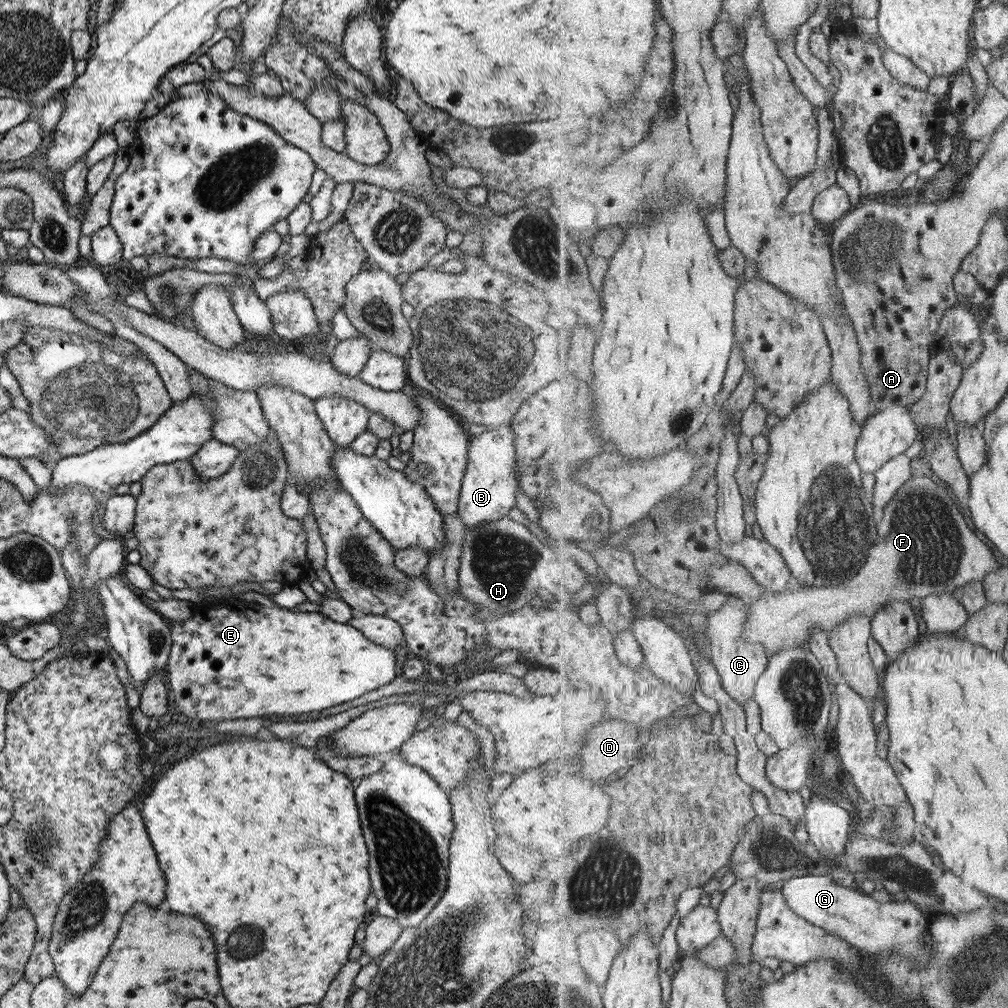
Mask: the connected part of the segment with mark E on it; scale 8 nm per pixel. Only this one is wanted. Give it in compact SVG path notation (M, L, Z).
M231 599L226 606L219 611L215 611L213 606L205 609L195 610L192 615L179 621L169 620L170 630L170 651L166 664L167 678L169 682L169 693L173 698L173 704L181 714L197 720L233 720L234 718L253 718L268 715L291 715L306 714L307 712L319 712L320 710L349 702L363 694L377 690L383 684L389 684L395 677L395 654L393 650L384 646L369 642L356 628L347 623L341 624L337 621L329 620L319 612L293 612L289 609L275 609L273 607L263 607L258 603L245 602L239 599Z

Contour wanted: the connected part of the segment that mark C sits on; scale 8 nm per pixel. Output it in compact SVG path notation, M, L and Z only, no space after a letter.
M729 597L718 610L708 614L708 638L712 663L723 683L725 692L741 705L754 700L756 686L769 664L769 654L763 643L744 640L746 624L750 618L750 601L743 597Z

